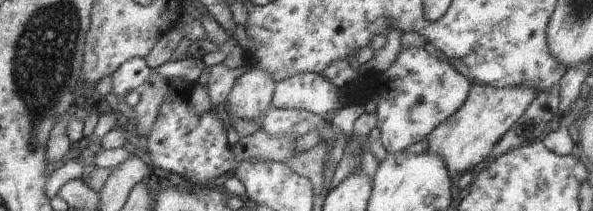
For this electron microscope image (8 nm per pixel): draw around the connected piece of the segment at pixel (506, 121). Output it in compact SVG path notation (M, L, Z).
M471 84L468 97L462 107L458 108L451 118L440 124L429 136L426 136L427 152L442 156L442 160L446 162L446 168L450 170L448 172L450 177L472 171L480 162L489 160L492 148L526 112L537 93L536 88L526 84L506 86L506 88L495 88L488 84Z

